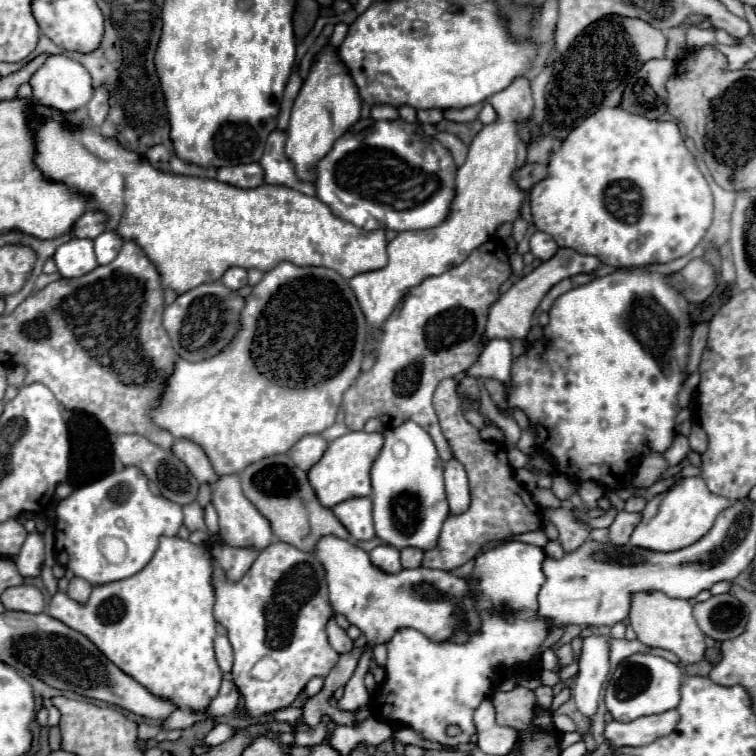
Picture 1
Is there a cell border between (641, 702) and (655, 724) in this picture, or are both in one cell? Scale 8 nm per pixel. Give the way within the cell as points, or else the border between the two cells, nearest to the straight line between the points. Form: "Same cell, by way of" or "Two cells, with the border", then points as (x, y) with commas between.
Two cells, with the border (610, 719), (629, 723), (640, 717), (661, 715), (670, 709), (678, 708)

